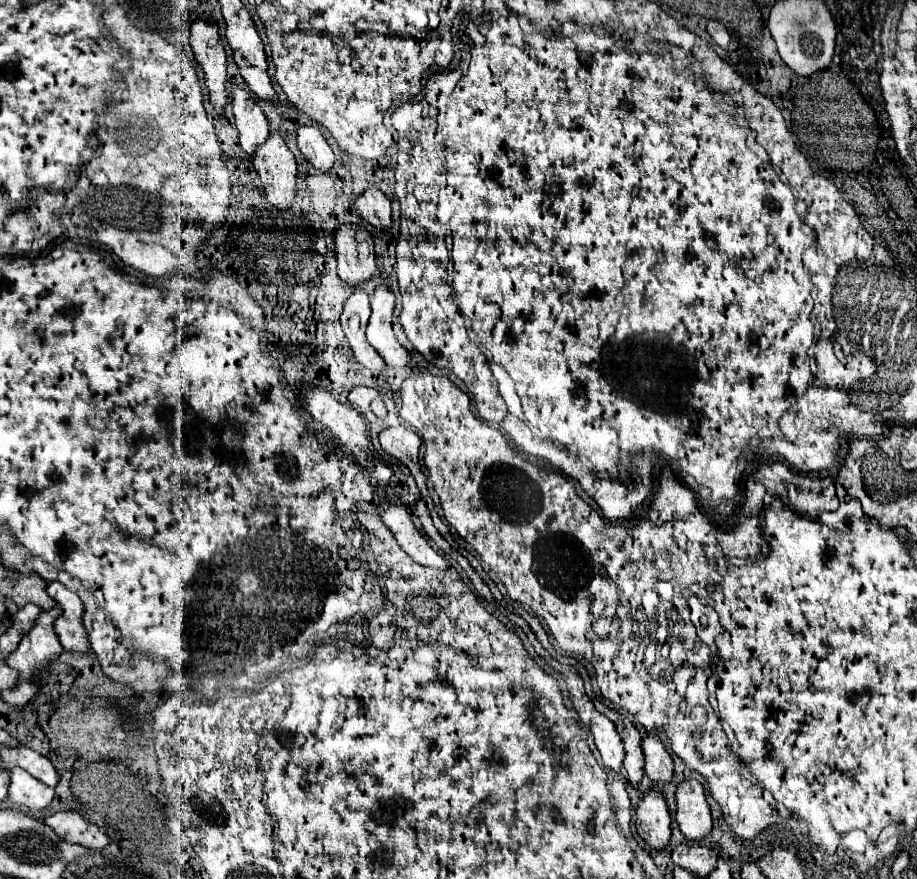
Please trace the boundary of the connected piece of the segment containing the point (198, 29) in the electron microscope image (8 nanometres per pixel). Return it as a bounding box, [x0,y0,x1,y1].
[190,19,228,115]

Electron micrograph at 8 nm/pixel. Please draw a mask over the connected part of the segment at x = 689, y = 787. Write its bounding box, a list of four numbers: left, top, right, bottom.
[676,779,712,841]

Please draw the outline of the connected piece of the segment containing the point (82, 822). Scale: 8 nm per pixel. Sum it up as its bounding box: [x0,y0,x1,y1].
[44,811,112,849]

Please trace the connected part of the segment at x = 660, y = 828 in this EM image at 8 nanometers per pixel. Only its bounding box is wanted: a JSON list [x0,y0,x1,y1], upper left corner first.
[636,789,670,849]

